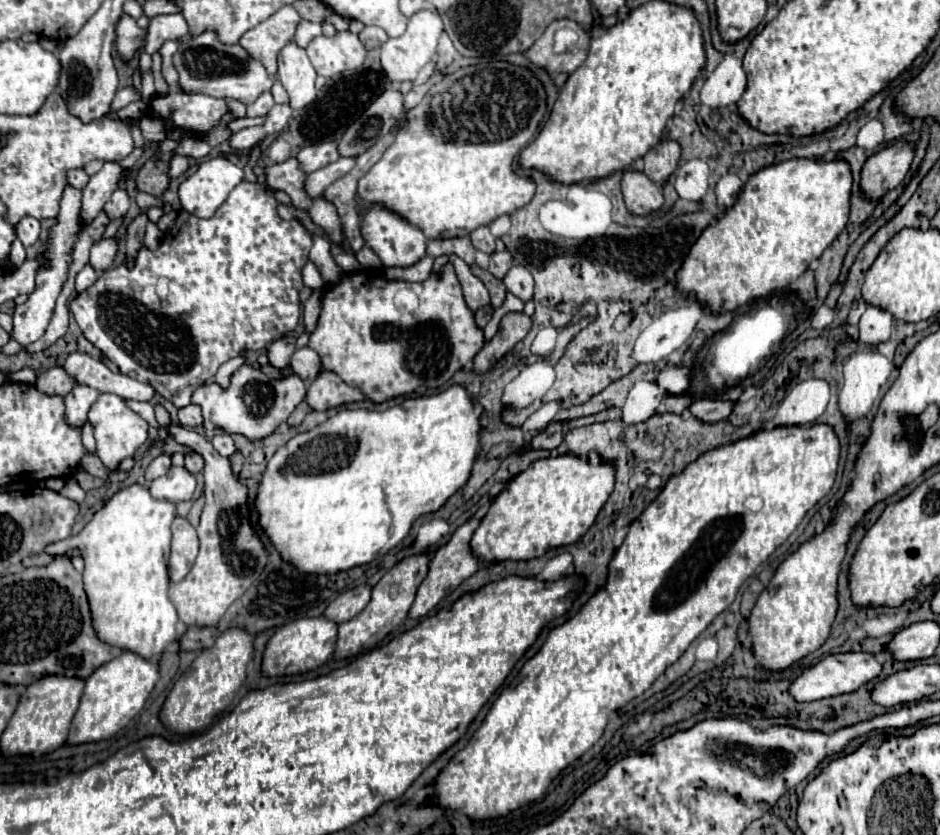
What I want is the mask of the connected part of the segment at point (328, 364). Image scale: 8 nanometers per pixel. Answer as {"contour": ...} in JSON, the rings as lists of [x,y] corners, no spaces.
{"contour":[[[448,262],[424,282],[386,280],[382,272],[380,278],[370,272],[344,274],[338,282],[324,286],[320,318],[316,330],[310,334],[308,346],[318,352],[326,370],[336,372],[346,384],[360,388],[372,402],[384,402],[416,392],[420,386],[426,386],[426,390],[442,388],[484,346],[484,330],[476,324],[474,312],[466,306],[460,280]]]}

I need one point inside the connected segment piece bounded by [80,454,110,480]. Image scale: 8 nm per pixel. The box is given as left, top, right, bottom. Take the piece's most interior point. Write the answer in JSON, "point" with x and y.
{"point":[92,464]}

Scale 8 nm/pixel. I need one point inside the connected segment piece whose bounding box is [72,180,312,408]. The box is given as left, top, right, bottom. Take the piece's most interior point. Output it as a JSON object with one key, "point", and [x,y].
{"point":[216,288]}

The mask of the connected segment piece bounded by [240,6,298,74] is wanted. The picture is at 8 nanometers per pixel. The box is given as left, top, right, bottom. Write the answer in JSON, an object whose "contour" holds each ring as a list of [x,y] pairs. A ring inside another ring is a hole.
{"contour":[[[284,6],[262,24],[248,30],[240,38],[240,46],[244,46],[252,58],[258,58],[266,66],[266,70],[274,74],[278,50],[294,38],[296,24],[298,12],[292,6]]]}

